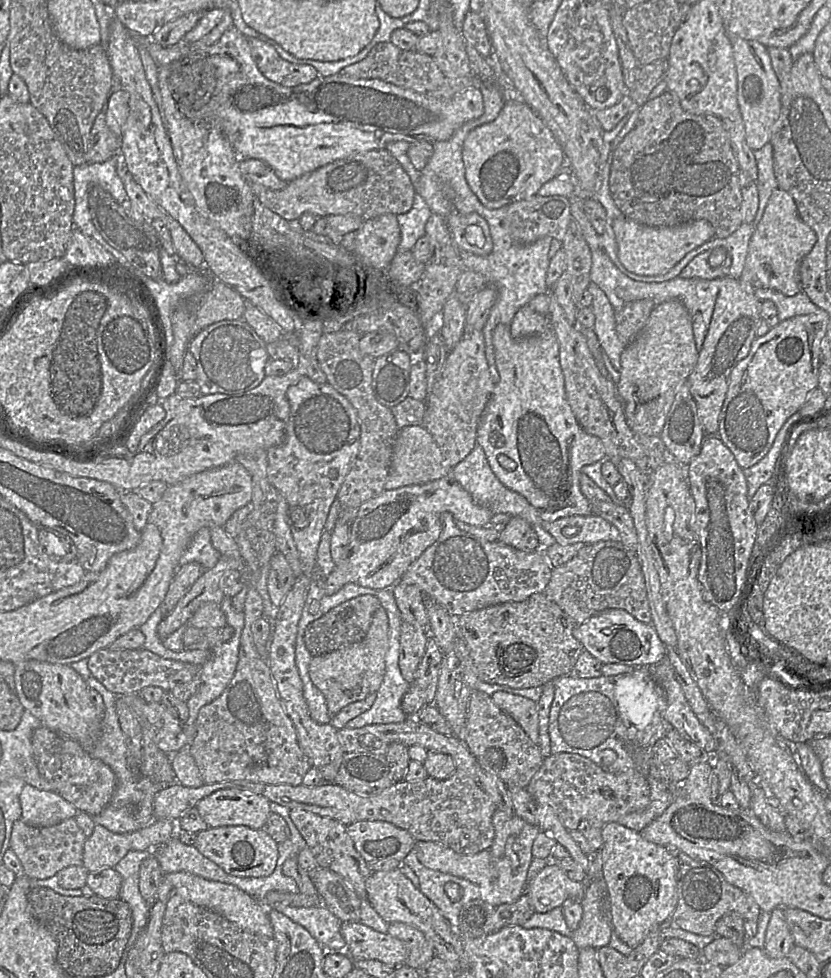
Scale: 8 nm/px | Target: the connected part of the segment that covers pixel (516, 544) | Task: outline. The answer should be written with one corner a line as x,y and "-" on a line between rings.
521,517
511,518
500,530
498,541
525,552
540,550
534,527

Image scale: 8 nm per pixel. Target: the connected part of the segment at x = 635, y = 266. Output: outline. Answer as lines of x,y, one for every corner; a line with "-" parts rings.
621,216
613,221
613,229
621,263
628,271
645,276
665,274
687,253
715,237
714,227
704,219
676,226
652,227

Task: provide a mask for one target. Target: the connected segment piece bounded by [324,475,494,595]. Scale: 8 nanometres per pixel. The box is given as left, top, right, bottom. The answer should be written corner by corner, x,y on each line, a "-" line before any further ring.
450,475
425,484
384,491
360,505
349,524
349,556
325,577
325,594
334,595
349,583
379,591
393,587
409,566
436,542
442,530
441,515
446,512
456,521
472,526
485,526
494,515
477,504

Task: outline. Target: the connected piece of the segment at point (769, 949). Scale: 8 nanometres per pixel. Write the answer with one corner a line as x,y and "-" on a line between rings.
776,908
771,911
765,935
764,950
773,958
788,958
795,942
785,918
785,909

